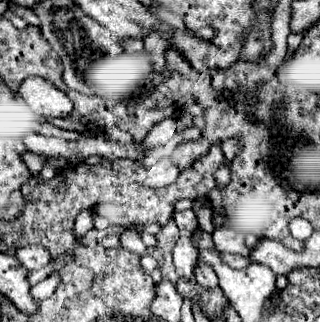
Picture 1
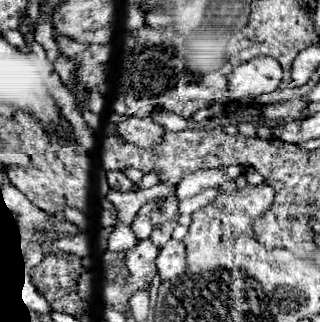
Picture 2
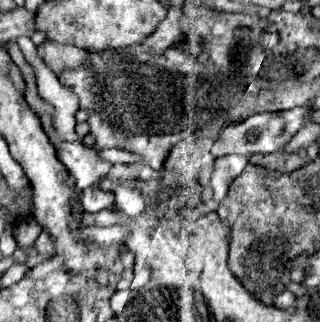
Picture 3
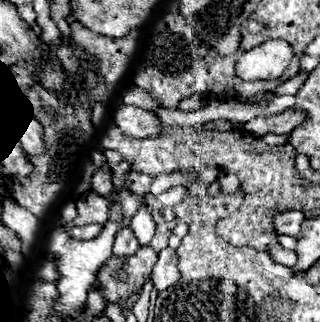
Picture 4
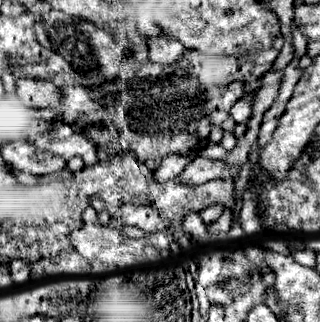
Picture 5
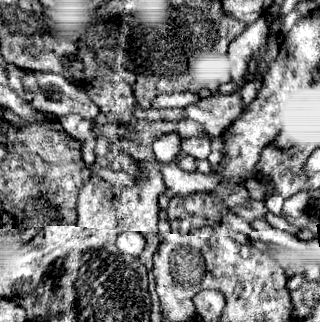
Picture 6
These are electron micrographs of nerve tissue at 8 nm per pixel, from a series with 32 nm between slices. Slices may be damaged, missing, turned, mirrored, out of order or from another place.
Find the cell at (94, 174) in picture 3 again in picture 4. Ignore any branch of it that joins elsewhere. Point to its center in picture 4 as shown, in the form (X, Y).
(138, 124)

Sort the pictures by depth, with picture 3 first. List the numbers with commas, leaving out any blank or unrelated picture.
3, 6, 5, 2, 4, 1

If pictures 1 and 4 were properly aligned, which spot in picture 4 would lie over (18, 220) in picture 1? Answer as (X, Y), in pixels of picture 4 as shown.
(297, 183)

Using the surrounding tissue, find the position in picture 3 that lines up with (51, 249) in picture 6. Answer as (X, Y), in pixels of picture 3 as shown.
(211, 286)

